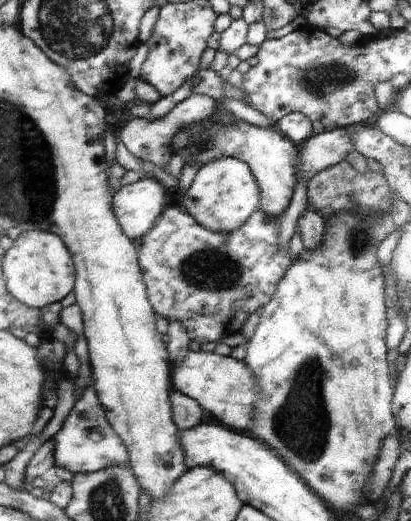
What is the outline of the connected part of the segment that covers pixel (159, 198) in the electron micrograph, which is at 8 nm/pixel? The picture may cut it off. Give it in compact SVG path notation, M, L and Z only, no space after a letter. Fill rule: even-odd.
M142 175L137 182L122 186L113 196L113 210L121 230L127 238L137 240L153 228L157 216L163 212L167 202L164 201L163 185L155 177L147 178Z

